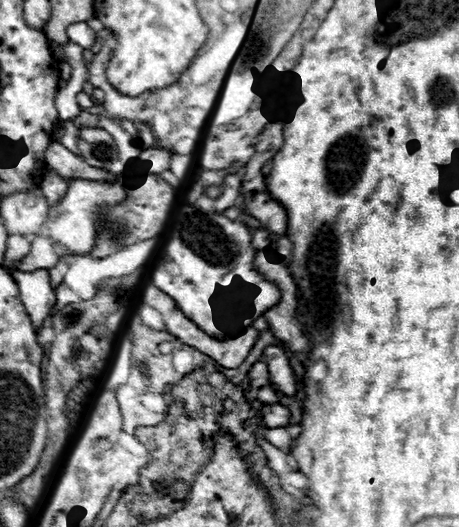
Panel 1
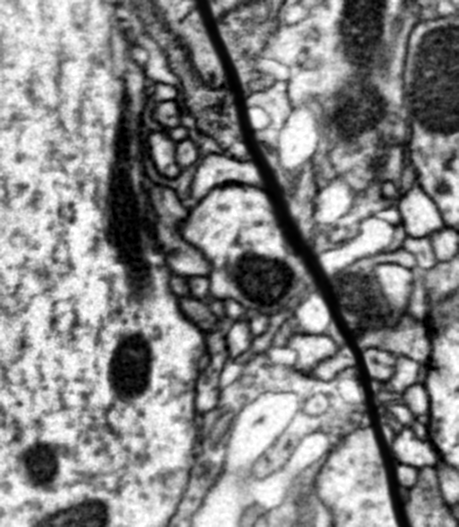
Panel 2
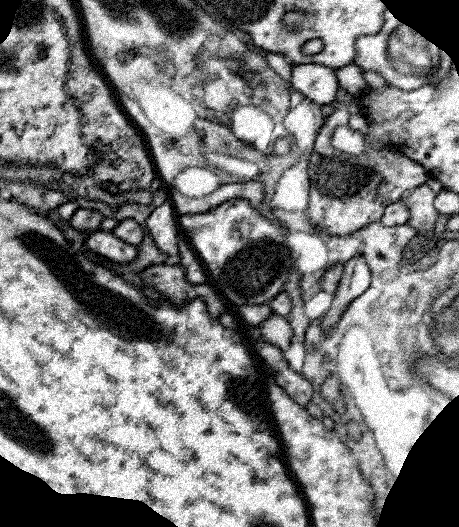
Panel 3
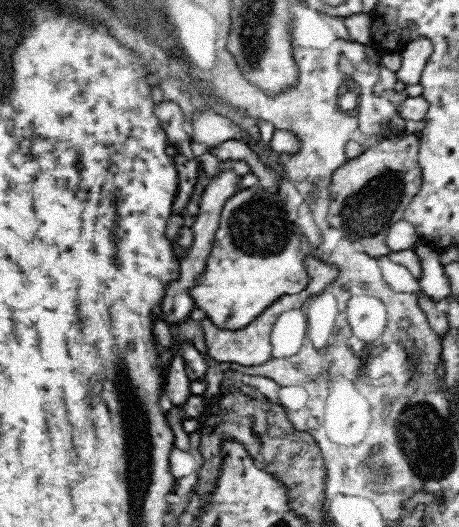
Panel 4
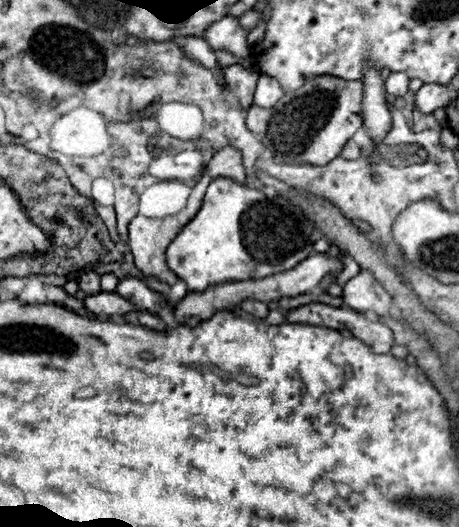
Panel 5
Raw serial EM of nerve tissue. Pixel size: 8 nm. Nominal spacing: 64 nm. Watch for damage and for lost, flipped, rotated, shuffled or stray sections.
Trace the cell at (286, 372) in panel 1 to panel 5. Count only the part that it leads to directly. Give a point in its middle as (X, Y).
(104, 305)

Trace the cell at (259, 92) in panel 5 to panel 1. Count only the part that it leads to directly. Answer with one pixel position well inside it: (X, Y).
(72, 224)

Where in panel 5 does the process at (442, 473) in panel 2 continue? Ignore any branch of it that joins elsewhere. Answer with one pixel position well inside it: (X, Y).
(428, 97)

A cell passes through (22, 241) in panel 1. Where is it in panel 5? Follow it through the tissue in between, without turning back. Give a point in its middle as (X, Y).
(226, 35)

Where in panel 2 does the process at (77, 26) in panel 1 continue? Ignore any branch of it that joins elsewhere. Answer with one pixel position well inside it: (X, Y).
(405, 474)

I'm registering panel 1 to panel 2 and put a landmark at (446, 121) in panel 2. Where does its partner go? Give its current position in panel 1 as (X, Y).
(3, 380)

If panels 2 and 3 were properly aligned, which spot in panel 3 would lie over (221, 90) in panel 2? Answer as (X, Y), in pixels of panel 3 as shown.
(98, 168)

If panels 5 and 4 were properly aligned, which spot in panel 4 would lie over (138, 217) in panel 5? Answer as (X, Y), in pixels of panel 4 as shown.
(269, 358)

